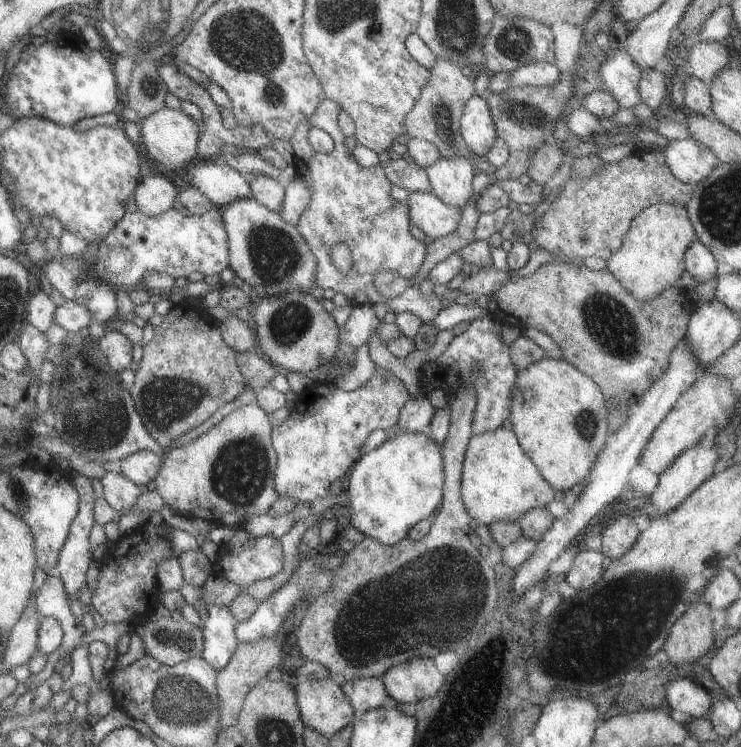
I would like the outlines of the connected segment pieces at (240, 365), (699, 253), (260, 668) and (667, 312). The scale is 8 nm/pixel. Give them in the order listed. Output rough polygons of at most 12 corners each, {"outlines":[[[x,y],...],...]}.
{"outlines":[[[253,350],[235,354],[241,376],[254,391],[269,386],[278,368]],[[697,239],[684,252],[684,270],[699,284],[715,277],[716,260]],[[284,634],[238,644],[216,672],[218,730],[246,692],[281,669]],[[541,264],[487,311],[533,327],[605,400],[665,372],[694,300],[605,269]]]}

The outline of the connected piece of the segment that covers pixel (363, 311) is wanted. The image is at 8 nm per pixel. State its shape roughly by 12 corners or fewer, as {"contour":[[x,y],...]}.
{"contour":[[354,305],[338,344],[365,345],[378,321],[372,305]]}

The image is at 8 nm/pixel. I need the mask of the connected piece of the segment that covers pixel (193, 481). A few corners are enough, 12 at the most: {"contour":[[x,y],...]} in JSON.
{"contour":[[241,405],[162,457],[176,513],[244,520],[279,497],[268,414]]}

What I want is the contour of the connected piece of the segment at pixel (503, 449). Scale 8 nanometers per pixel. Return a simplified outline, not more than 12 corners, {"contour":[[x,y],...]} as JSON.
{"contour":[[512,430],[469,437],[460,499],[477,525],[557,492]]}

